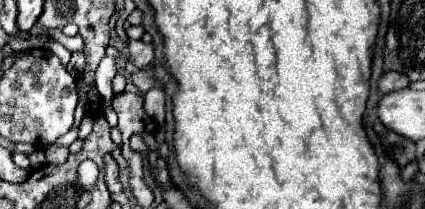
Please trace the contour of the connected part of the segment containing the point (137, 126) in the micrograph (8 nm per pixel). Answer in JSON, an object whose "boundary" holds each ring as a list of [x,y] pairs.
{"boundary":[[[122,92],[114,98],[114,112],[118,114],[118,128],[122,140],[128,142],[132,134],[144,134],[144,98],[132,92]]]}

